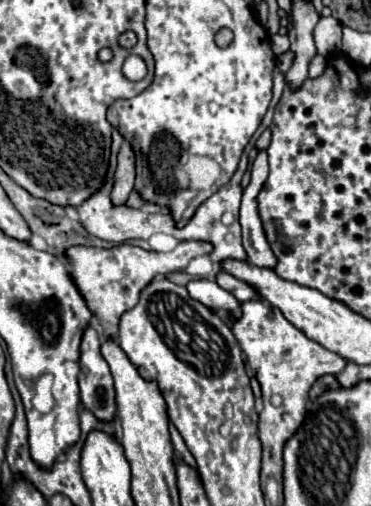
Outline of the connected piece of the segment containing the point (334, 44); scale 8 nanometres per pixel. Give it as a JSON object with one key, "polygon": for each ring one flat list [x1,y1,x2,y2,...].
{"polygon":[[322,18,314,28,314,42,320,56,330,56,342,48,342,26,336,18]]}

